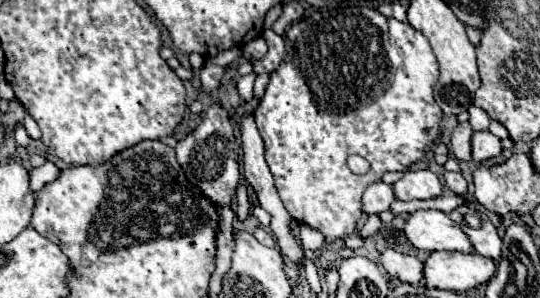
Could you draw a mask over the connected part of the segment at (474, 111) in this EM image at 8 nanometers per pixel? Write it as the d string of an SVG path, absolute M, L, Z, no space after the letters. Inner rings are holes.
M470 104L466 110L468 110L468 114L470 114L468 122L470 122L470 126L472 126L474 130L486 130L486 128L488 128L490 118L486 116L486 112L484 112L484 110L480 110L480 108L472 106L472 104Z

